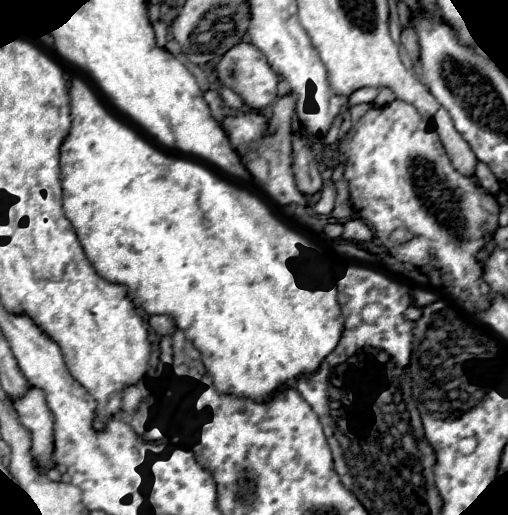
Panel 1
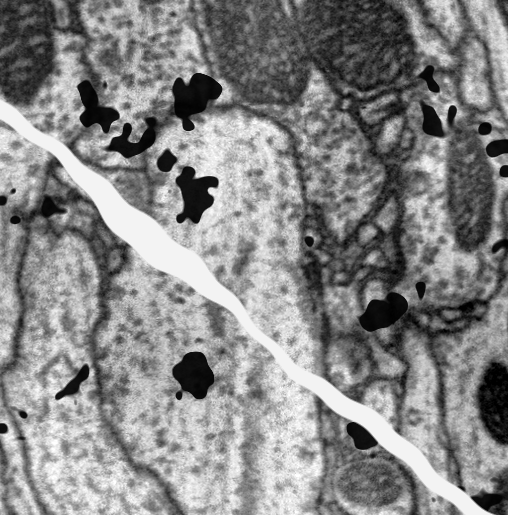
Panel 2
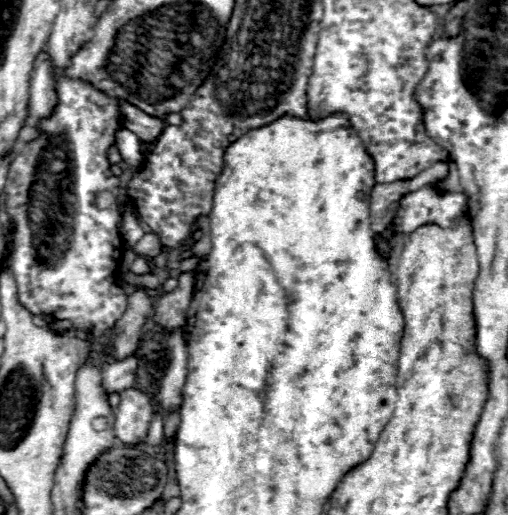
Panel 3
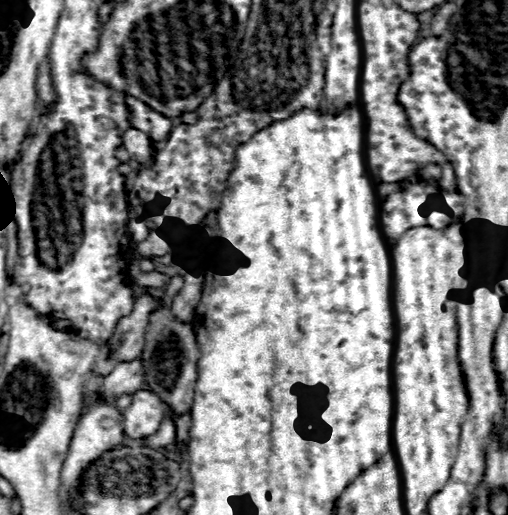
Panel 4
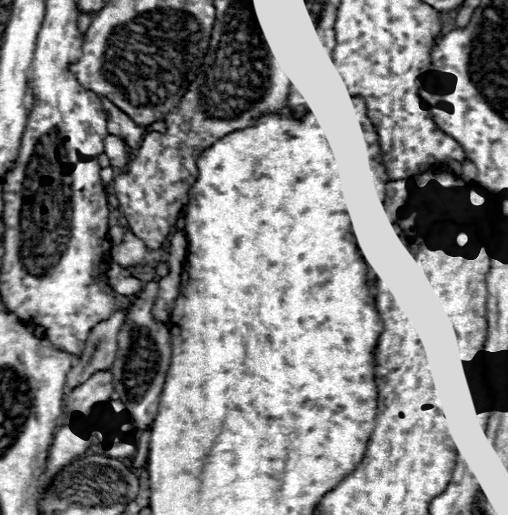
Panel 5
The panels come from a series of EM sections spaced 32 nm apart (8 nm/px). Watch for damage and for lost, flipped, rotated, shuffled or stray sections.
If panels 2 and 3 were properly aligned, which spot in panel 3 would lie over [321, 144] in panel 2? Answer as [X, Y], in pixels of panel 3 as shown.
[197, 158]

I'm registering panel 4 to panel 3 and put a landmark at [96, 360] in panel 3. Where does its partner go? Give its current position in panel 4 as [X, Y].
[103, 359]

